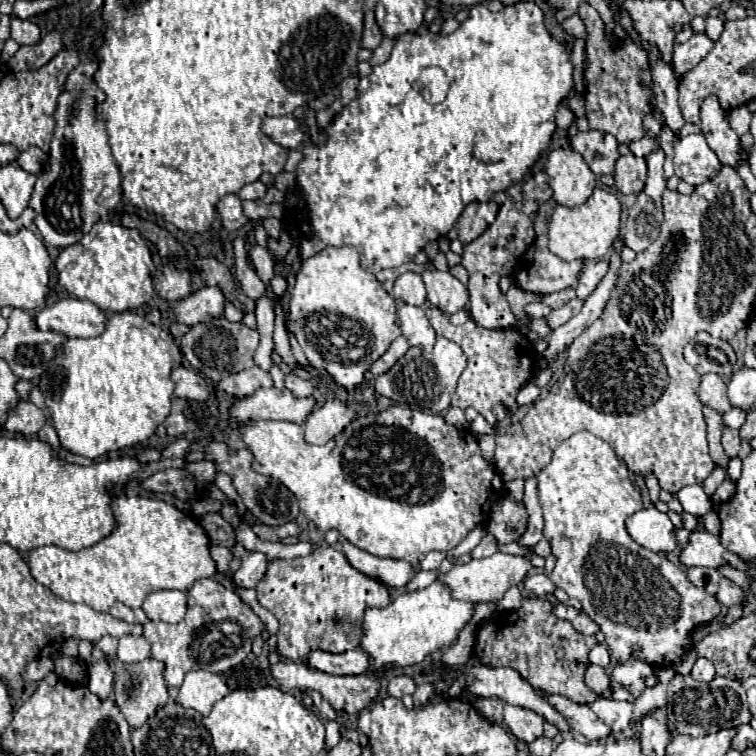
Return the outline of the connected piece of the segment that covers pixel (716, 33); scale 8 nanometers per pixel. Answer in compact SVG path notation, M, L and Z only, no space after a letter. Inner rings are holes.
M708 18L706 20L706 32L712 40L718 40L722 30L724 30L724 20L722 18Z

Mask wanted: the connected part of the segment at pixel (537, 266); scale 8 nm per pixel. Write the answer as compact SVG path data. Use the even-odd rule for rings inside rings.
M548 200L540 206L536 218L534 218L534 232L536 232L536 238L534 238L534 244L530 246L530 250L526 250L526 254L518 260L516 268L514 268L514 284L520 286L522 290L526 292L534 292L534 294L552 294L552 292L560 292L560 290L566 290L566 288L574 288L578 284L578 274L582 270L582 260L576 260L576 262L566 262L558 256L554 256L548 246L546 246L546 232L548 232L548 222L550 222L550 216L556 208L556 202L554 200Z

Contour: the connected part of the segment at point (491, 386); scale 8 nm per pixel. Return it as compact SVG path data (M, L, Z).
M428 306L426 316L438 336L444 336L444 338L456 342L468 356L468 366L462 372L462 376L458 380L458 388L452 396L452 406L458 406L462 410L472 406L492 426L496 422L508 418L510 414L518 412L520 406L516 402L516 394L534 376L532 358L536 356L536 352L534 352L534 346L528 342L528 338L526 338L526 346L524 346L524 336L516 328L488 330L488 328L478 326L472 318L468 318L466 324L462 324L462 326L452 326L448 322L448 318L436 306Z

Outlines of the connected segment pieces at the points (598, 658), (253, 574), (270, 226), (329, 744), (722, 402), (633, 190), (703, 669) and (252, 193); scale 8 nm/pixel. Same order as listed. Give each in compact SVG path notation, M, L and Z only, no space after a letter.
M598 644L596 648L592 648L592 652L590 652L590 662L592 662L592 664L598 664L598 666L602 666L602 668L608 668L608 666L610 666L608 646L606 646L606 644Z
M236 544L232 548L232 552L240 552L238 556L241 559L241 566L238 572L234 572L232 580L242 586L242 588L256 588L256 584L264 578L266 574L266 566L268 566L268 558L262 552L248 552L244 550L240 544Z
M274 217L266 218L263 224L269 237L276 239L280 237L281 231L284 228L284 223L281 219Z
M338 722L326 724L326 750L332 750L342 738L342 726Z
M706 374L702 376L702 384L700 384L700 402L712 410L716 410L718 414L724 414L728 412L732 406L728 402L728 396L726 396L726 384L720 376L716 374Z
M634 154L620 156L614 170L616 188L622 194L638 194L646 182L646 160L636 158Z
M698 658L694 668L692 668L692 678L694 680L704 680L704 682L710 682L714 680L716 676L716 670L712 668L712 662L710 660L704 660L704 658Z
M257 180L254 184L248 184L248 186L244 186L240 192L238 192L238 196L242 198L242 200L260 200L262 198L262 192L267 192L267 186Z

